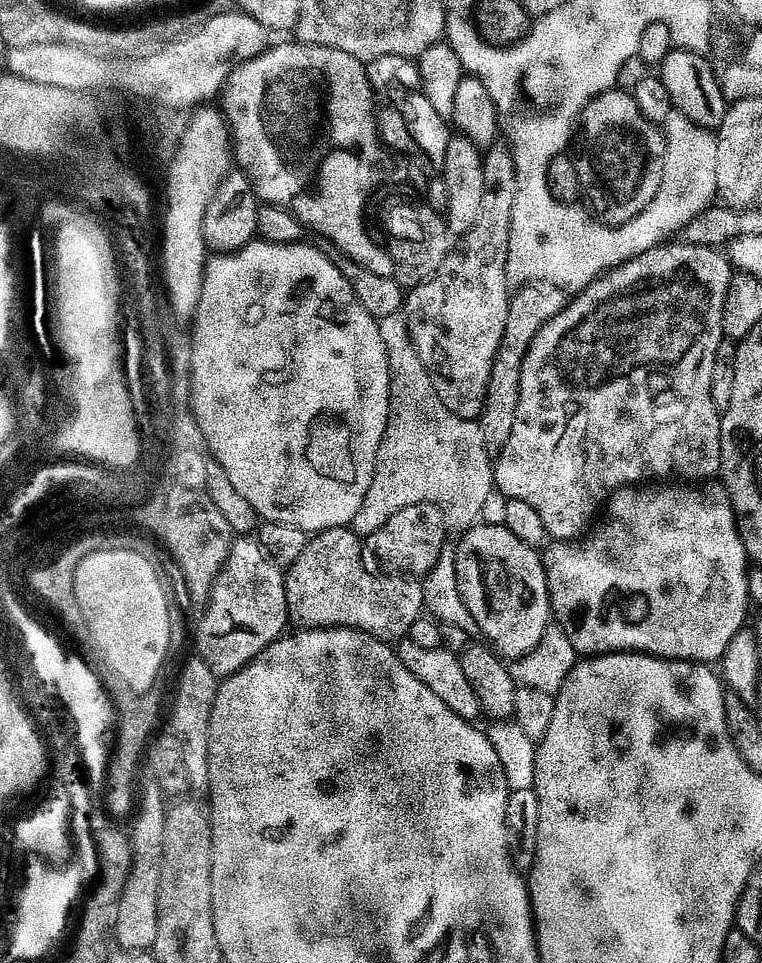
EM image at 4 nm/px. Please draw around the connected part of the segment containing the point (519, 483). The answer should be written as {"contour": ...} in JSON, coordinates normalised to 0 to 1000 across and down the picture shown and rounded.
{"contour":[[[917,252],[912,253],[877,253],[864,258],[856,258],[854,261],[839,266],[837,268],[822,272],[815,278],[804,278],[801,282],[794,282],[789,286],[786,291],[781,294],[773,295],[770,299],[760,304],[761,307],[752,314],[747,320],[736,319],[731,323],[730,328],[718,339],[709,344],[703,349],[701,355],[696,359],[696,363],[690,368],[690,376],[682,384],[682,416],[680,417],[680,444],[682,440],[682,449],[673,448],[669,453],[671,460],[675,462],[684,461],[685,464],[693,468],[693,486],[656,486],[652,485],[648,490],[648,503],[661,517],[667,519],[678,519],[680,521],[690,521],[690,525],[701,525],[701,530],[706,530],[706,534],[711,534],[711,542],[717,542],[717,550],[720,558],[726,562],[730,561],[751,561],[755,557],[761,557],[772,548],[772,543],[781,538],[787,532],[787,526],[797,524],[803,516],[814,510],[815,507],[825,505],[840,505],[846,501],[877,501],[881,494],[894,494],[894,499],[913,501],[908,498],[934,498],[945,490],[945,485],[950,482],[950,436],[953,437],[953,427],[955,418],[961,412],[962,401],[962,376],[965,373],[965,364],[951,356],[953,350],[950,348],[950,319],[955,309],[955,302],[961,296],[961,289],[963,286],[962,275],[958,273],[957,267],[948,264],[949,261],[941,260],[933,255],[920,255]]]}

